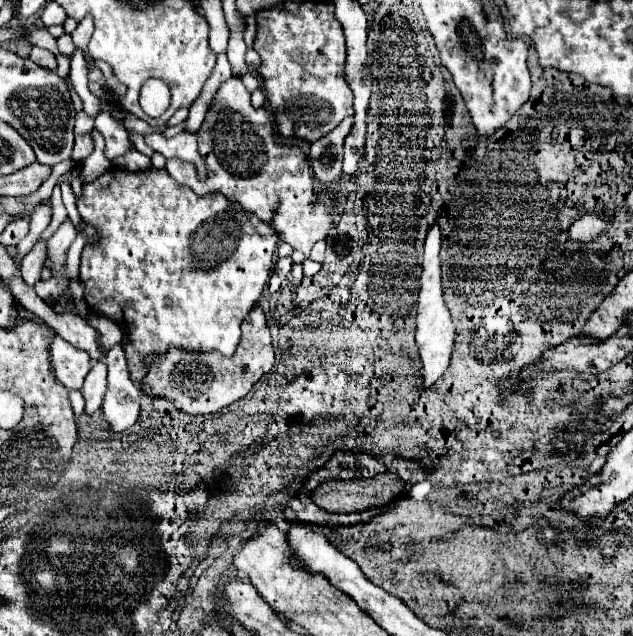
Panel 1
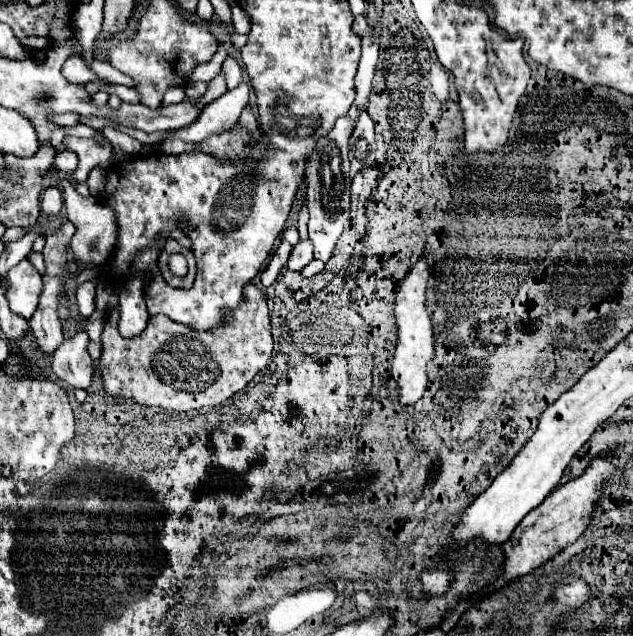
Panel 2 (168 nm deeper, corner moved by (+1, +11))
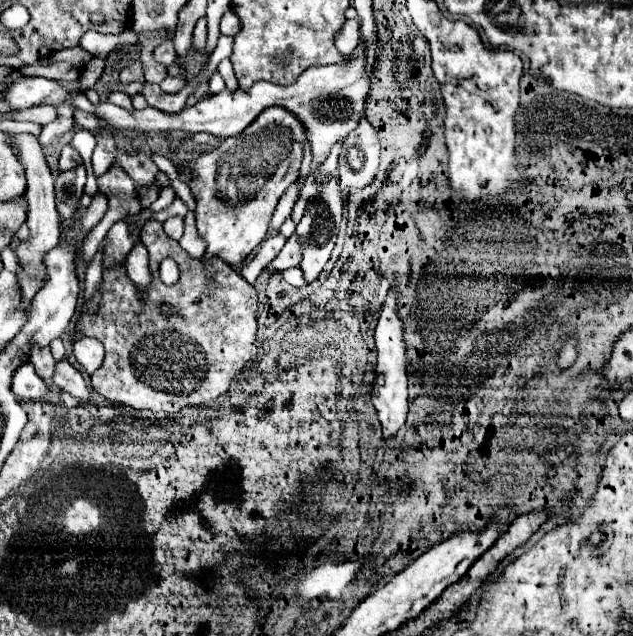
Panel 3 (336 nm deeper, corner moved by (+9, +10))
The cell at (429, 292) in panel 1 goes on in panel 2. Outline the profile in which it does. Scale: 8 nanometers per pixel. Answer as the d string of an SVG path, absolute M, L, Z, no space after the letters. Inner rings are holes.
M420 258L414 268L408 272L404 282L396 290L394 298L394 316L398 326L398 340L396 340L396 352L392 358L392 378L398 384L398 400L402 406L416 404L428 384L426 378L426 364L434 356L434 332L432 332L432 320L426 310L426 280L428 280L428 264L424 258Z

